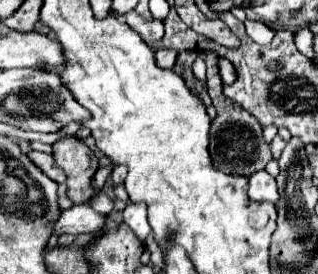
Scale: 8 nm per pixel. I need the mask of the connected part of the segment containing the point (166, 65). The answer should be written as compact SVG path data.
M159 49L155 53L155 59L157 59L157 65L161 65L163 69L171 69L175 65L177 51L173 51L173 49Z

